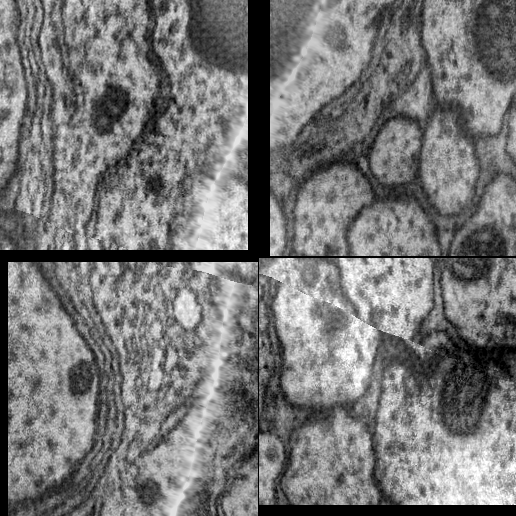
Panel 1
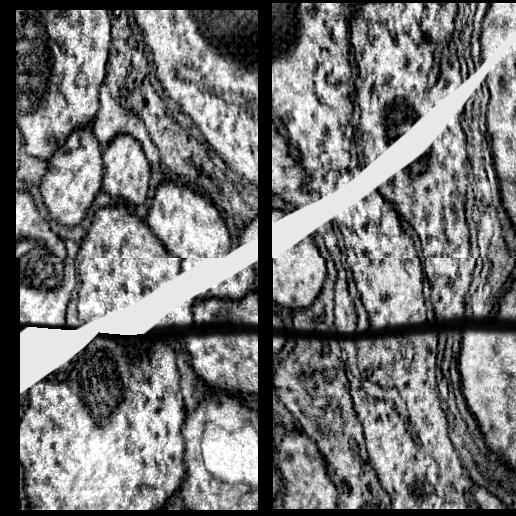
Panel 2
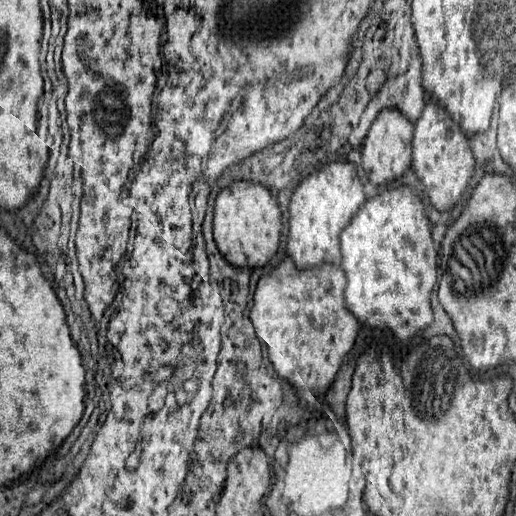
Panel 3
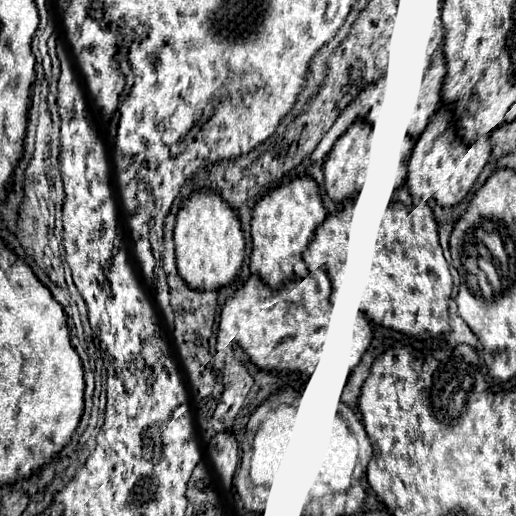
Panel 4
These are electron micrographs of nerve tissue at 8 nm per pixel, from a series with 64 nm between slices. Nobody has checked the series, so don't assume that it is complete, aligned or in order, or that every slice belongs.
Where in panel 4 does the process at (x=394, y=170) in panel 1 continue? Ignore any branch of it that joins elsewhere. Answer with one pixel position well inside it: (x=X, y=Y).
(x=353, y=162)

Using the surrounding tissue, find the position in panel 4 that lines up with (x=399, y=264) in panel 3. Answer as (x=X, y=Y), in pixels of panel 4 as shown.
(x=409, y=269)

